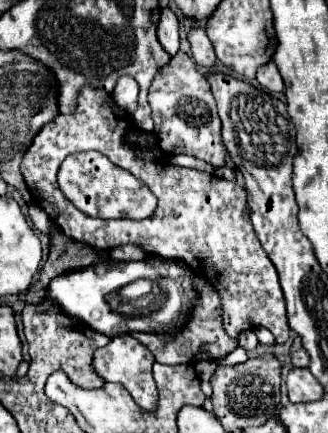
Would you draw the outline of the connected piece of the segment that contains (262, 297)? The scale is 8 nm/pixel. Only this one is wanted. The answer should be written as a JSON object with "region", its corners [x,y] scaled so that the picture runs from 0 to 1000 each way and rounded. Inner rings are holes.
{"region":[[[256,199],[238,217],[238,236],[220,263],[165,273],[152,291],[134,291],[104,328],[67,360],[67,406],[85,425],[98,457],[146,490],[159,513],[207,550],[262,559],[299,577],[341,577],[372,564],[415,564],[451,587],[494,591],[506,600],[561,605],[598,637],[628,642],[677,688],[677,739],[701,781],[720,781],[738,762],[817,758],[841,794],[878,785],[884,753],[872,739],[872,702],[860,665],[848,661],[848,633],[811,582],[799,577],[750,471],[750,439],[720,420],[695,420],[652,402],[610,397],[598,388],[549,388],[512,374],[470,374],[457,356],[421,356],[384,337],[384,309],[402,300],[390,259],[366,249],[335,217],[311,203]],[[250,346],[305,346],[348,379],[396,393],[482,453],[476,490],[445,508],[299,508],[250,494],[183,439],[171,402],[207,356]]]}

